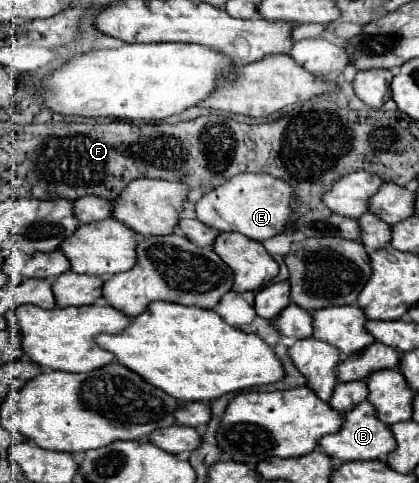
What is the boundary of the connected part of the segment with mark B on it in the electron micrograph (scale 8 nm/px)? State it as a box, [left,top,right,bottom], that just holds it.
[319,400,395,462]

